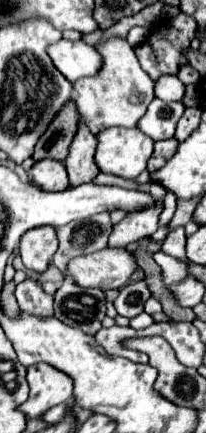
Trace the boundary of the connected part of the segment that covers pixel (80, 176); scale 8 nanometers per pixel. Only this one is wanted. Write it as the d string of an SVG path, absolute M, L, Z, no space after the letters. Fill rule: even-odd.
M84 121L78 123L78 133L70 145L70 153L66 157L66 169L70 177L70 185L90 183L98 175L98 165L94 163L94 151L98 145L98 137L90 133Z

